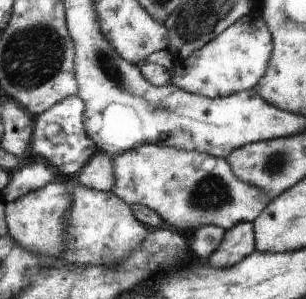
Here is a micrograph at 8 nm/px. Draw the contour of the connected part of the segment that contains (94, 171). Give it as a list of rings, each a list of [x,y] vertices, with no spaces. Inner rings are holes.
[[[98,150],[78,175],[78,179],[96,191],[110,191],[116,183],[111,154]]]

